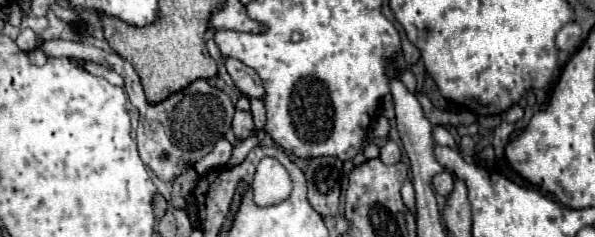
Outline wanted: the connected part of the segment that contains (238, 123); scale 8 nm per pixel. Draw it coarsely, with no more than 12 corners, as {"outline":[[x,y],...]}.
{"outline":[[237,111],[233,117],[233,133],[247,139],[253,131],[251,113]]}

